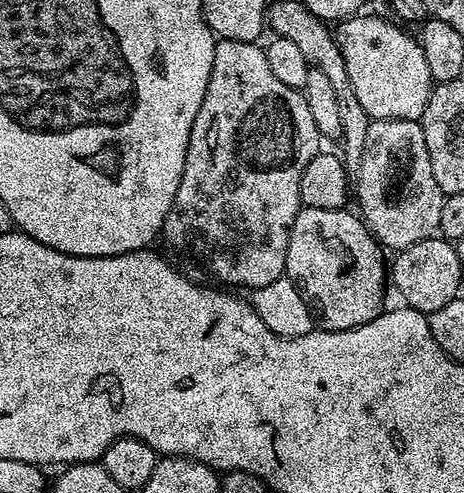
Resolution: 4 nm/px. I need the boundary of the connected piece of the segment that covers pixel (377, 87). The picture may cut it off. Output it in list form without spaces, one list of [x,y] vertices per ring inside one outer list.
[[[354,16],[345,19],[335,30],[337,43],[347,64],[347,76],[351,76],[351,88],[355,88],[359,104],[363,104],[373,120],[420,120],[435,85],[420,41],[400,28],[405,29],[388,18]]]

